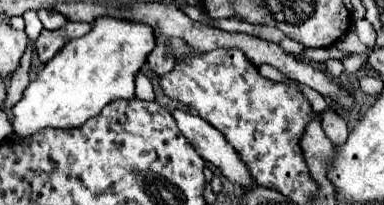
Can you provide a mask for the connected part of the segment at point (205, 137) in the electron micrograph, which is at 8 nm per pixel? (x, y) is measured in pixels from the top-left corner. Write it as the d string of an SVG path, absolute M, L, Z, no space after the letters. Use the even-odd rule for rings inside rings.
M173 110L171 116L175 118L183 136L195 146L195 150L207 162L217 166L225 178L241 184L243 188L255 186L251 174L247 172L247 166L241 162L235 148L223 138L223 134L219 134L219 130L215 130L203 118L189 114L185 110Z

